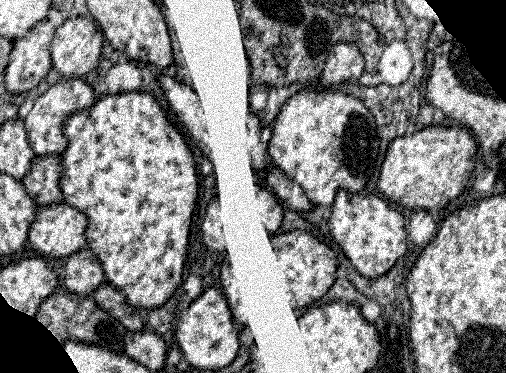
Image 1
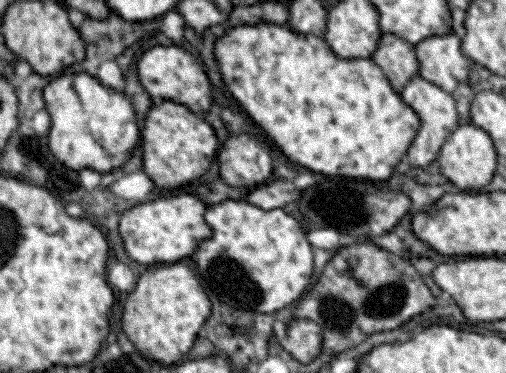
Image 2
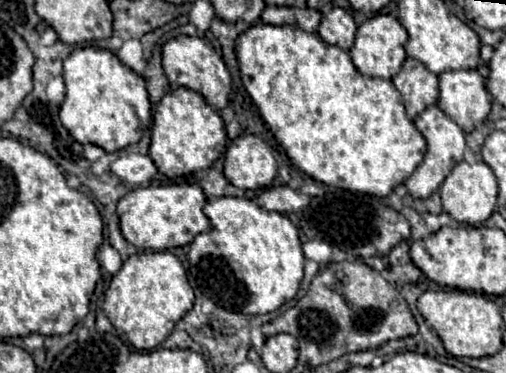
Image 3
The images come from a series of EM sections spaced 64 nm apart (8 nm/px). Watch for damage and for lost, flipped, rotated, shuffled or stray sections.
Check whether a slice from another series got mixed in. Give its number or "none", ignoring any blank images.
none

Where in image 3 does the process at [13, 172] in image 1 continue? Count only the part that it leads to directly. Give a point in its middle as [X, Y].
[462, 94]

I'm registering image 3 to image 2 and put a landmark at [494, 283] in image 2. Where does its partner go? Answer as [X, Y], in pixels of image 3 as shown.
[476, 319]

